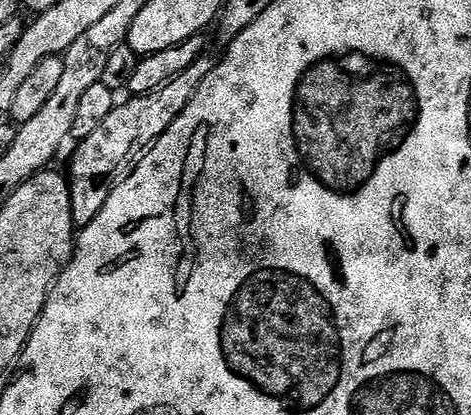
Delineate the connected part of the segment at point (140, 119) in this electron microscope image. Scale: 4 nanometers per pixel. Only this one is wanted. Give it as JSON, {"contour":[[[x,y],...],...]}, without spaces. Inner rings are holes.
{"contour":[[[210,54],[200,55],[189,69],[177,73],[161,89],[144,95],[131,95],[127,100],[116,102],[113,113],[105,117],[105,121],[89,137],[78,140],[75,156],[71,159],[71,171],[69,170],[69,182],[71,185],[71,212],[76,228],[82,229],[101,213],[101,205],[109,201],[109,193],[121,180],[127,176],[128,171],[135,166],[137,160],[148,147],[185,113],[185,105],[193,101],[197,89],[201,89],[201,81],[209,77],[209,73],[215,68],[216,60],[210,59]]]}

